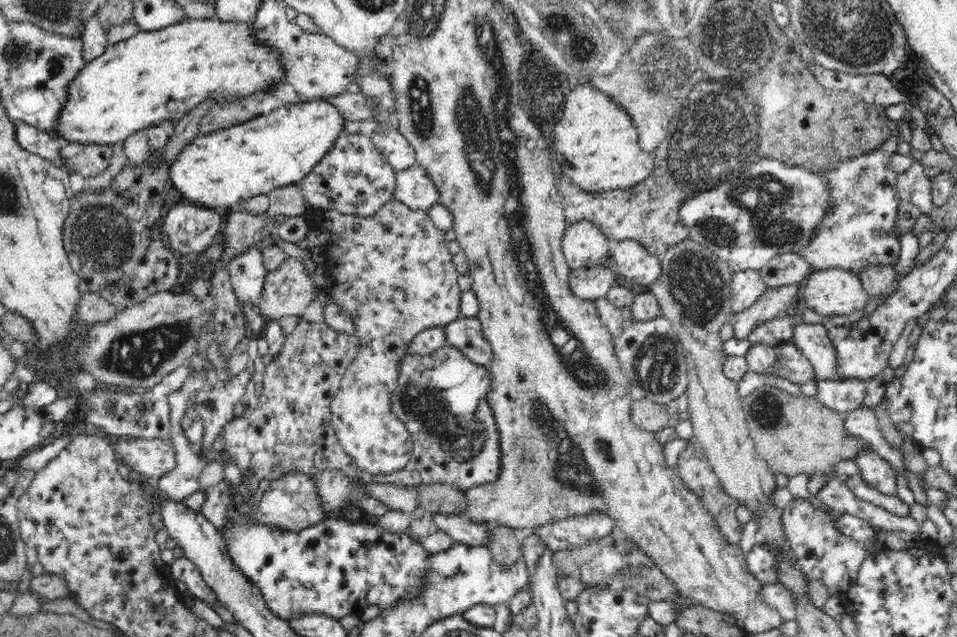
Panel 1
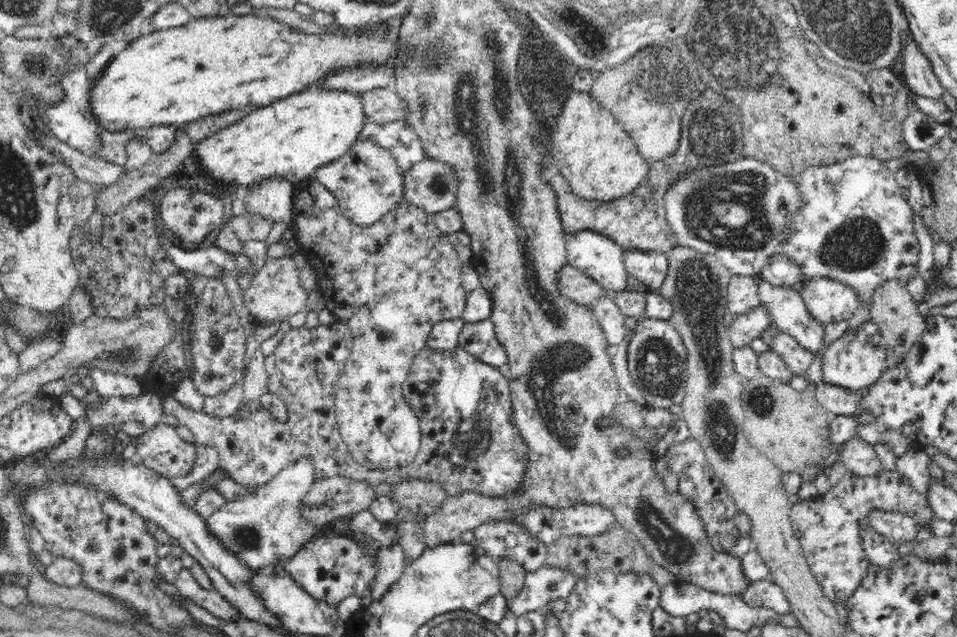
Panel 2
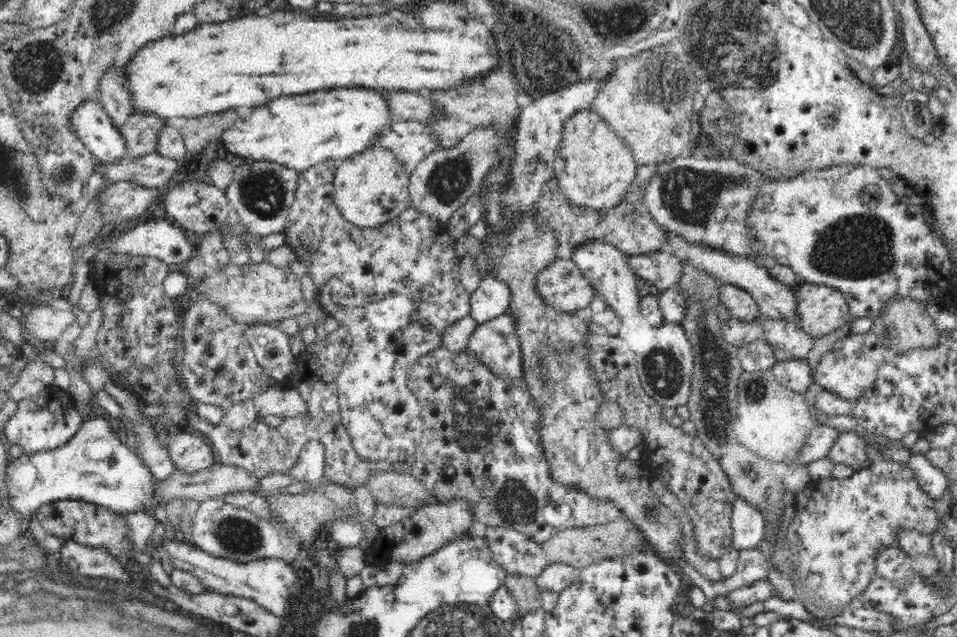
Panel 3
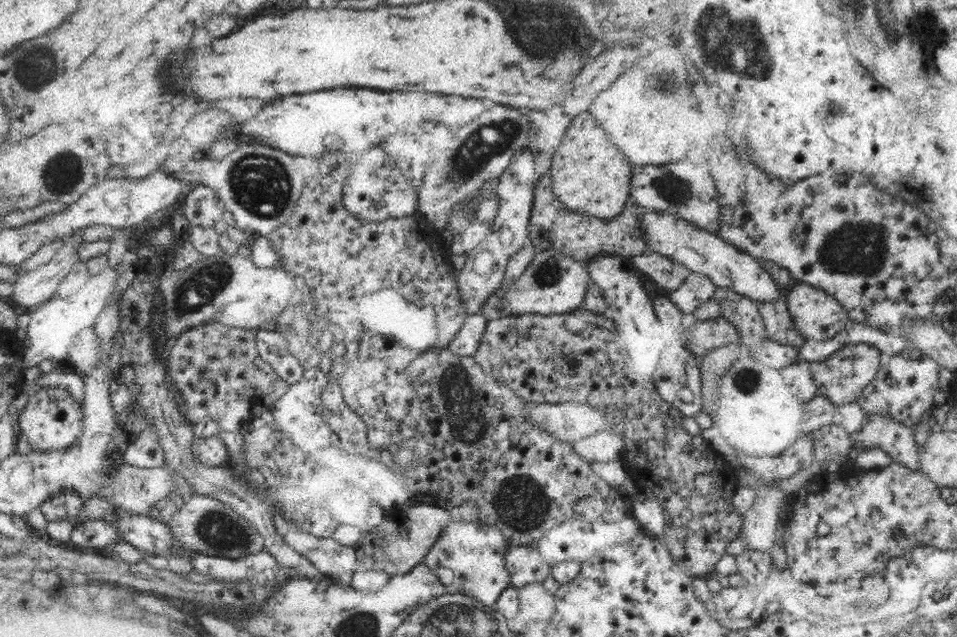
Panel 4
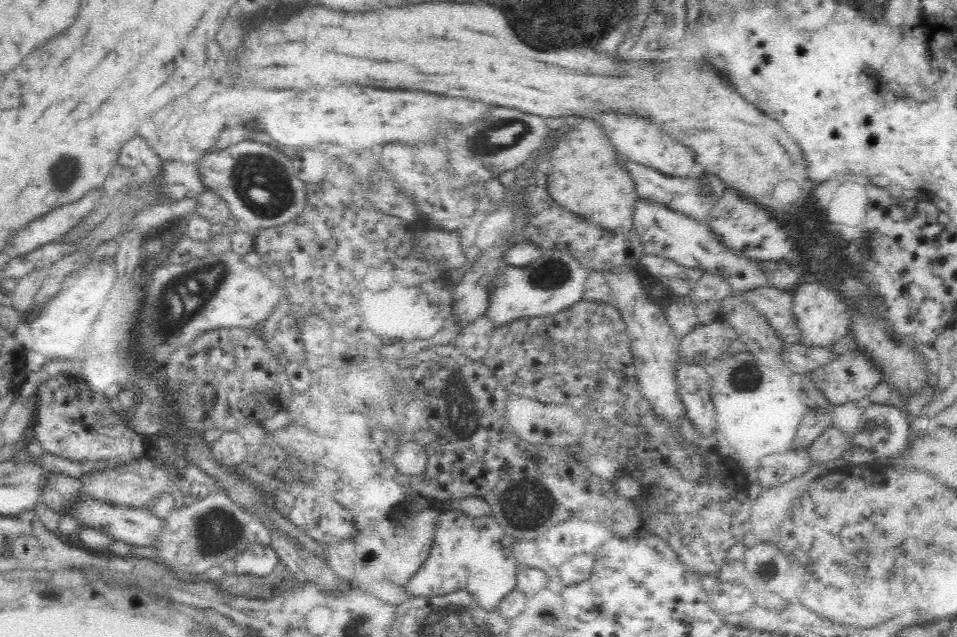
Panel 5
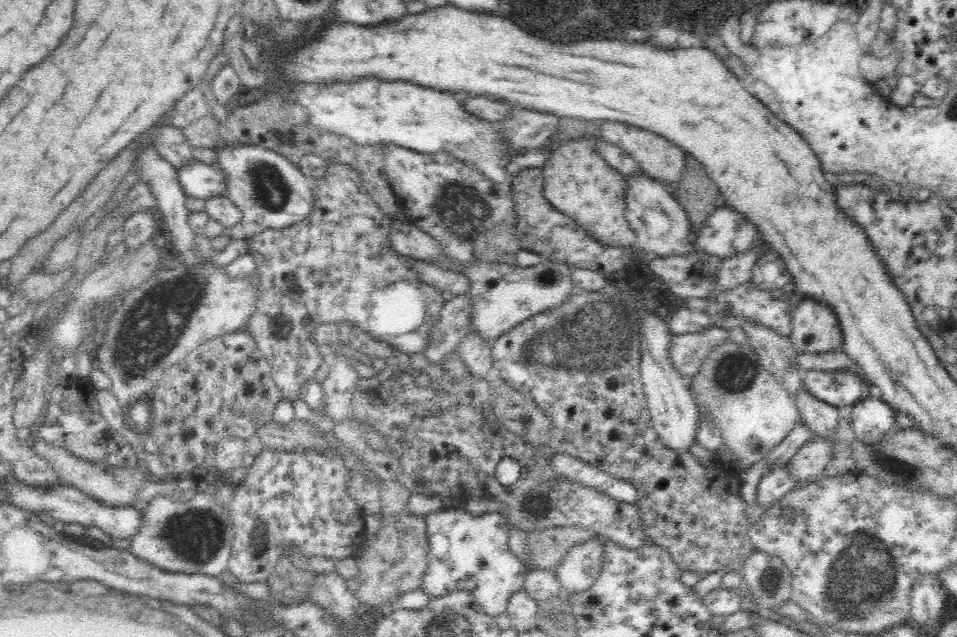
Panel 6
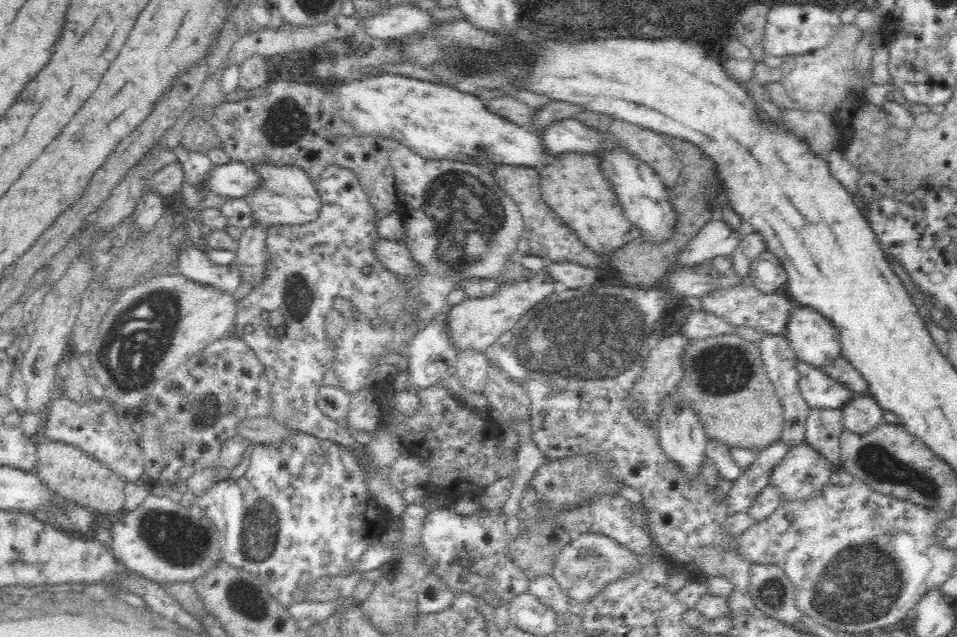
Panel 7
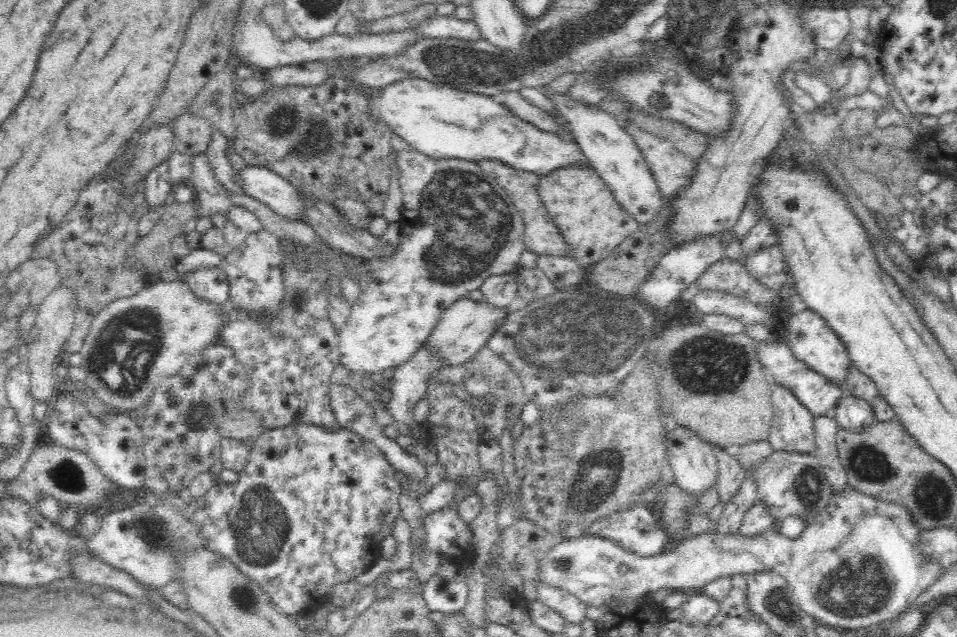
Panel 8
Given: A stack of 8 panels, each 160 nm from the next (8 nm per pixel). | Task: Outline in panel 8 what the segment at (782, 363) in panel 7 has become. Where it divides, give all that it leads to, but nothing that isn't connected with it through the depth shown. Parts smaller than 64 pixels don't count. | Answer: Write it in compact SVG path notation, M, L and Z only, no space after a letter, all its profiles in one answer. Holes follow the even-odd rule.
M782 385L773 386L771 399L774 417L768 441L772 448L812 454L816 446L813 415Z

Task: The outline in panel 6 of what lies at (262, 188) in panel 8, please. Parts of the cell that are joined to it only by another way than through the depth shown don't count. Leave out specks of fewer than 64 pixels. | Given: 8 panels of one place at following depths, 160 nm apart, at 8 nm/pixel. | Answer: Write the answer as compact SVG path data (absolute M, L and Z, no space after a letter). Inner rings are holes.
M194 159L177 169L177 175L187 196L207 200L227 194L225 174L217 163L206 164Z

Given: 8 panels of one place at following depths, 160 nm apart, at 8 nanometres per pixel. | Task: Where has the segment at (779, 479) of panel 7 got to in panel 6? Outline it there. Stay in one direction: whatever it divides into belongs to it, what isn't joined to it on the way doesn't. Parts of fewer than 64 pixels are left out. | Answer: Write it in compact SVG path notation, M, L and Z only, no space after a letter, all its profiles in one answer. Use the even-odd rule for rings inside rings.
M814 436L801 446L788 462L788 473L794 477L797 487L821 480L833 452L833 439Z

